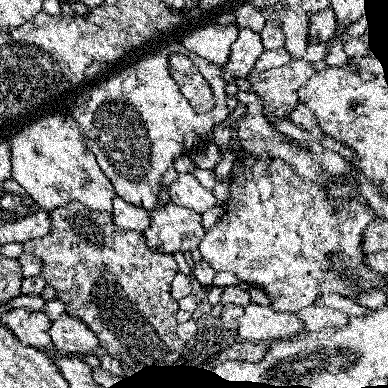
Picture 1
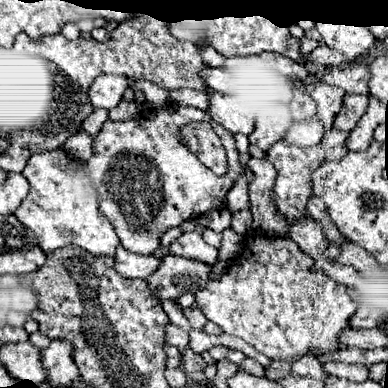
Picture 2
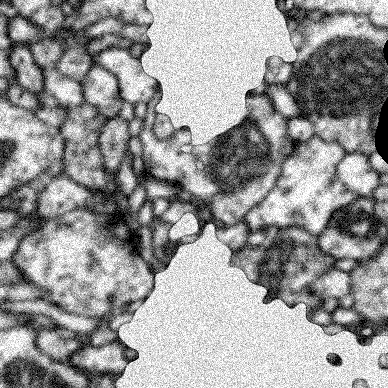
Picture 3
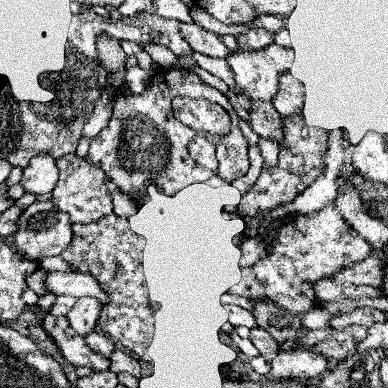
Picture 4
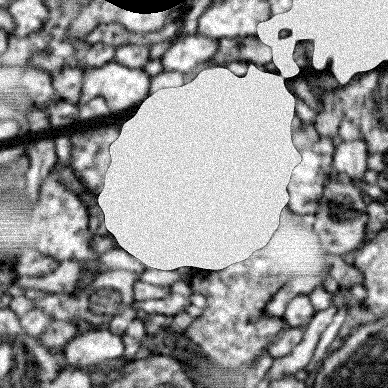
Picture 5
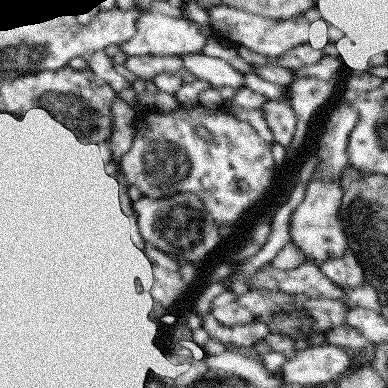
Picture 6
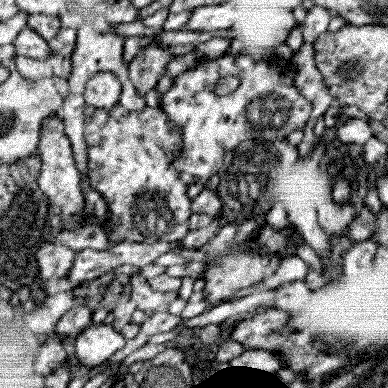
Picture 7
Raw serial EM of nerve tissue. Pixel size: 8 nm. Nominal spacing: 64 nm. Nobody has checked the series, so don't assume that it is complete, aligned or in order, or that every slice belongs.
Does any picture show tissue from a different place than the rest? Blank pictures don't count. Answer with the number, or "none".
none

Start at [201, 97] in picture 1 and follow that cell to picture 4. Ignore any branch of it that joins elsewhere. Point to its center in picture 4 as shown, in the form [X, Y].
[202, 116]

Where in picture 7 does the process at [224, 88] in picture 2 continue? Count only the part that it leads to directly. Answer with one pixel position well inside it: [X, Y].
[220, 17]

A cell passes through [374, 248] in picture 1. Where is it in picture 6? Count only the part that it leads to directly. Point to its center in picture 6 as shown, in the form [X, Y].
[346, 273]

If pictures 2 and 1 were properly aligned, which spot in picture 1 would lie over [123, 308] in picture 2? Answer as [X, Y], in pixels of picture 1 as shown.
[135, 266]

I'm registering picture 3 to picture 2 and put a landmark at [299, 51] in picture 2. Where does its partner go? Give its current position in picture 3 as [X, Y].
[84, 13]

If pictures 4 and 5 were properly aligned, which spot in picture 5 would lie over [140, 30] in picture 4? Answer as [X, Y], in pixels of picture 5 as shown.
[254, 52]

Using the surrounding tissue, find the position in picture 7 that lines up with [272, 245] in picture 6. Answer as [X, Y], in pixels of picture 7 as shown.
[116, 230]

